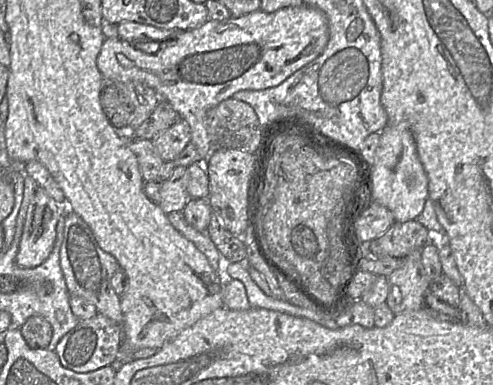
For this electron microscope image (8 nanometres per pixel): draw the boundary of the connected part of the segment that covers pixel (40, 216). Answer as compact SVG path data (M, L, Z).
M38 187L26 212L16 255L16 263L20 267L37 267L49 257L61 214L62 204Z

